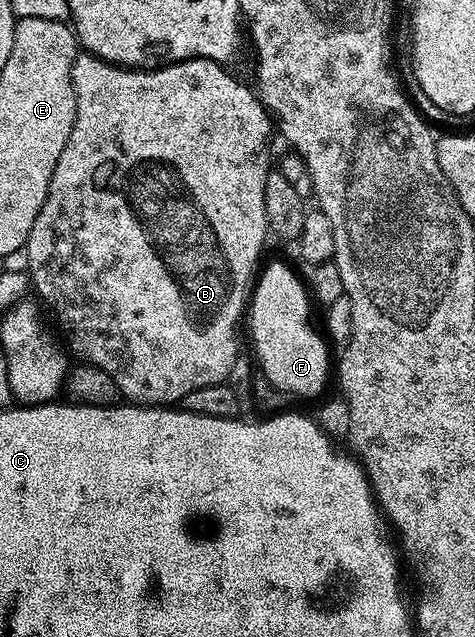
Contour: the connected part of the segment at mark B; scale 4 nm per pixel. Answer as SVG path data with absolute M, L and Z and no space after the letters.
M87 51L77 52L72 68L72 86L76 96L76 118L74 127L70 131L70 139L66 147L62 147L62 155L58 155L58 163L52 172L50 187L46 195L46 203L42 203L42 211L38 211L38 219L34 219L34 227L30 227L30 235L26 246L28 253L28 266L26 272L30 278L31 288L36 289L35 296L39 298L45 306L56 312L56 317L60 320L60 329L64 332L64 337L68 340L66 349L73 358L81 362L98 367L118 383L121 398L138 405L151 405L153 407L172 407L183 402L190 391L198 391L198 387L210 387L211 385L223 385L229 380L232 368L236 365L236 324L241 324L246 313L246 302L250 297L250 290L254 285L254 278L258 273L258 266L261 264L260 252L264 249L264 236L269 236L270 226L266 219L266 175L270 171L268 165L268 132L273 132L274 122L264 104L260 101L255 92L252 93L240 81L235 81L227 73L225 66L218 61L212 61L208 57L192 57L188 61L179 61L173 65L161 65L158 69L129 69L122 65L111 65L101 57L95 57L93 53Z

